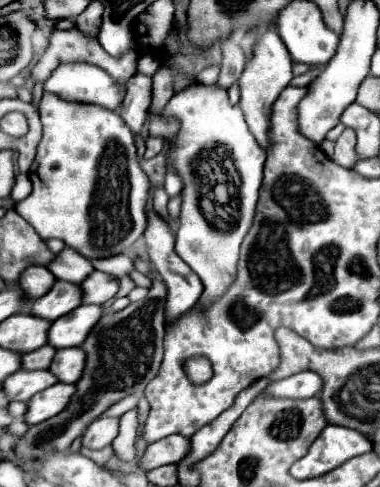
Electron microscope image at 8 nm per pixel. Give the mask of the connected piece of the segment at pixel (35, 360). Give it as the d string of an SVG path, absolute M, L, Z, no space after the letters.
M45 344L45 346L41 346L41 348L33 350L33 352L23 354L21 368L23 370L47 370L51 360L53 360L53 356L55 356L55 348Z

